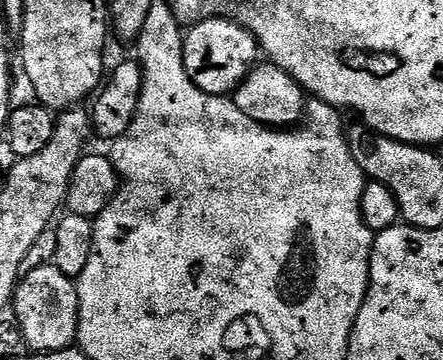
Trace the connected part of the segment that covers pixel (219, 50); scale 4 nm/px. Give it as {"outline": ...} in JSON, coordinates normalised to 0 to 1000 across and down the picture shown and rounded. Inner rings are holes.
{"outline":[[[474,50],[438,64],[413,108],[418,200],[427,200],[427,222],[465,261],[528,264],[530,247],[558,219],[587,161],[585,122],[569,94],[517,50]]]}

